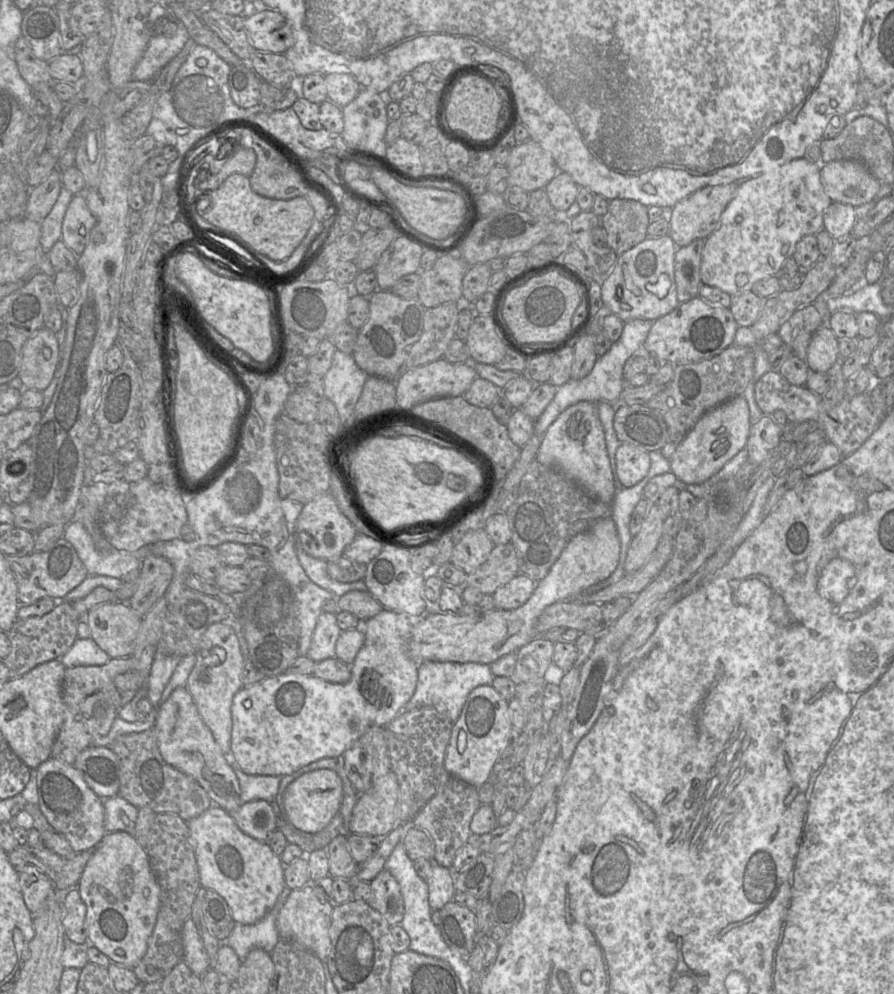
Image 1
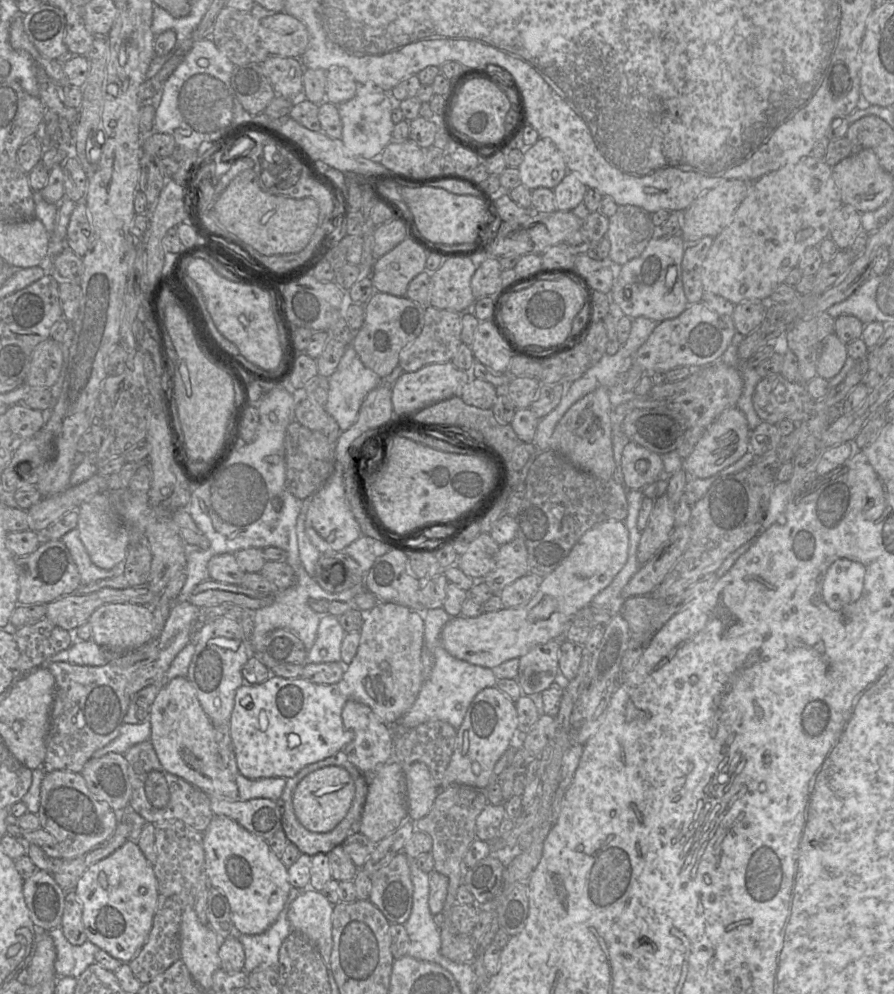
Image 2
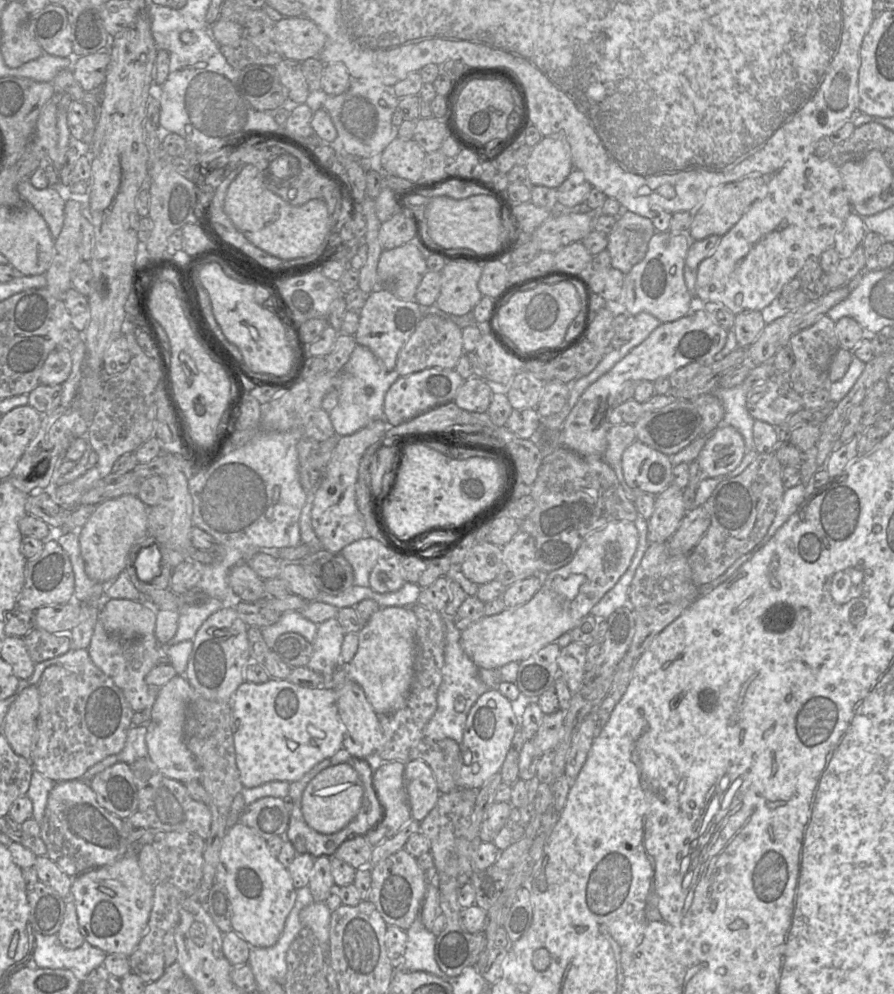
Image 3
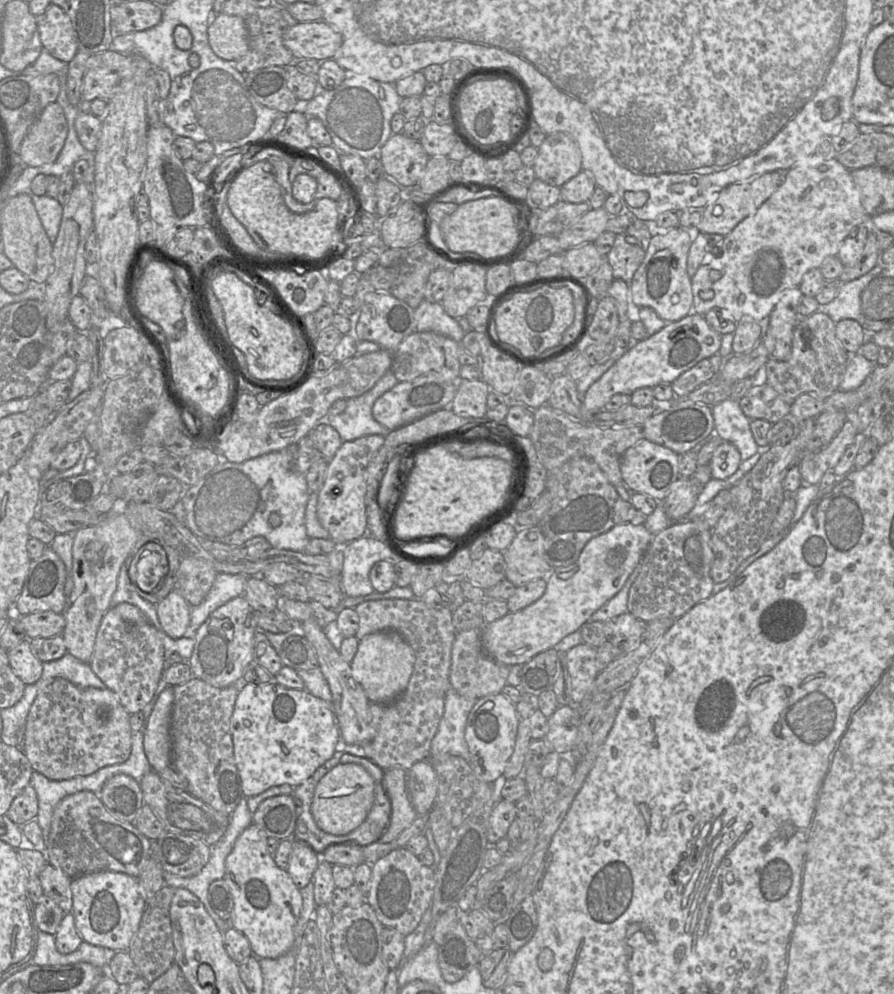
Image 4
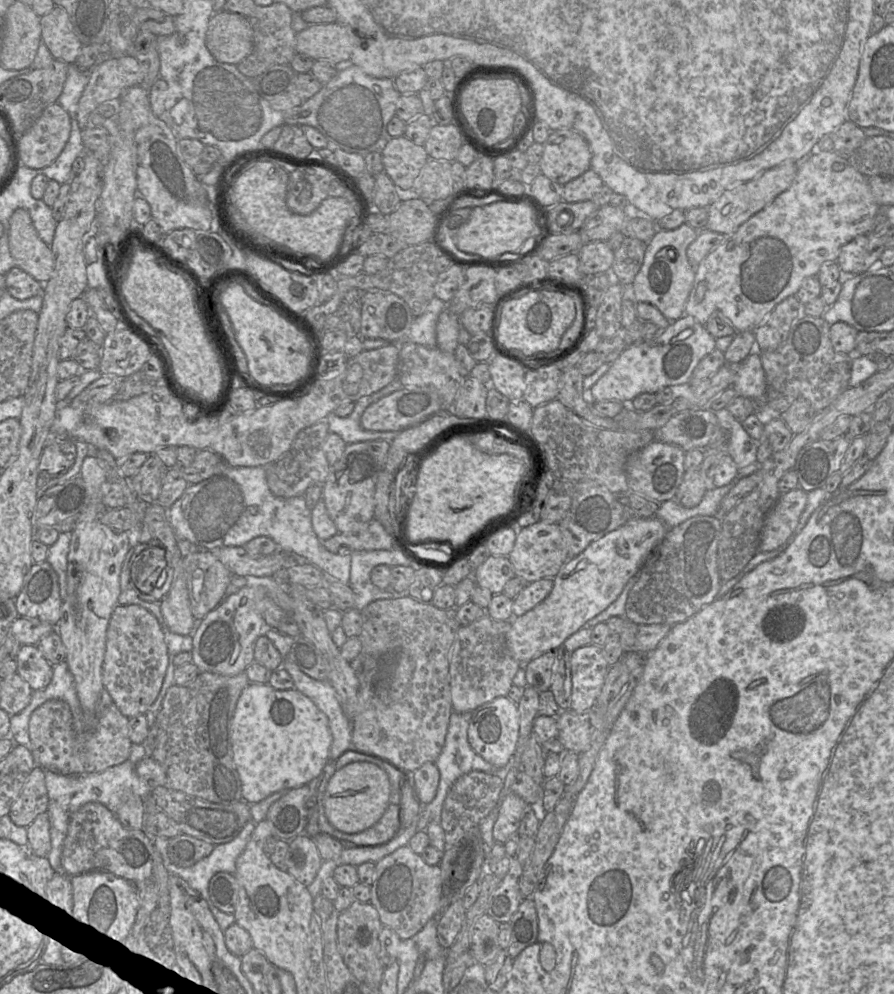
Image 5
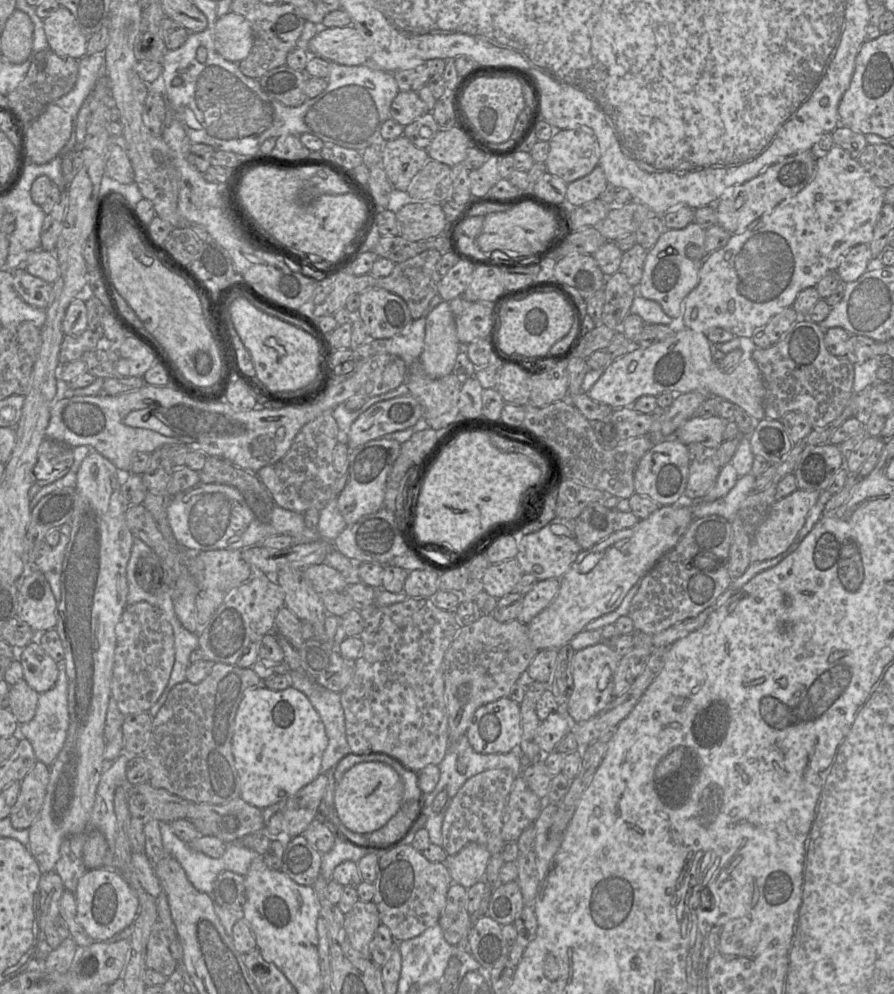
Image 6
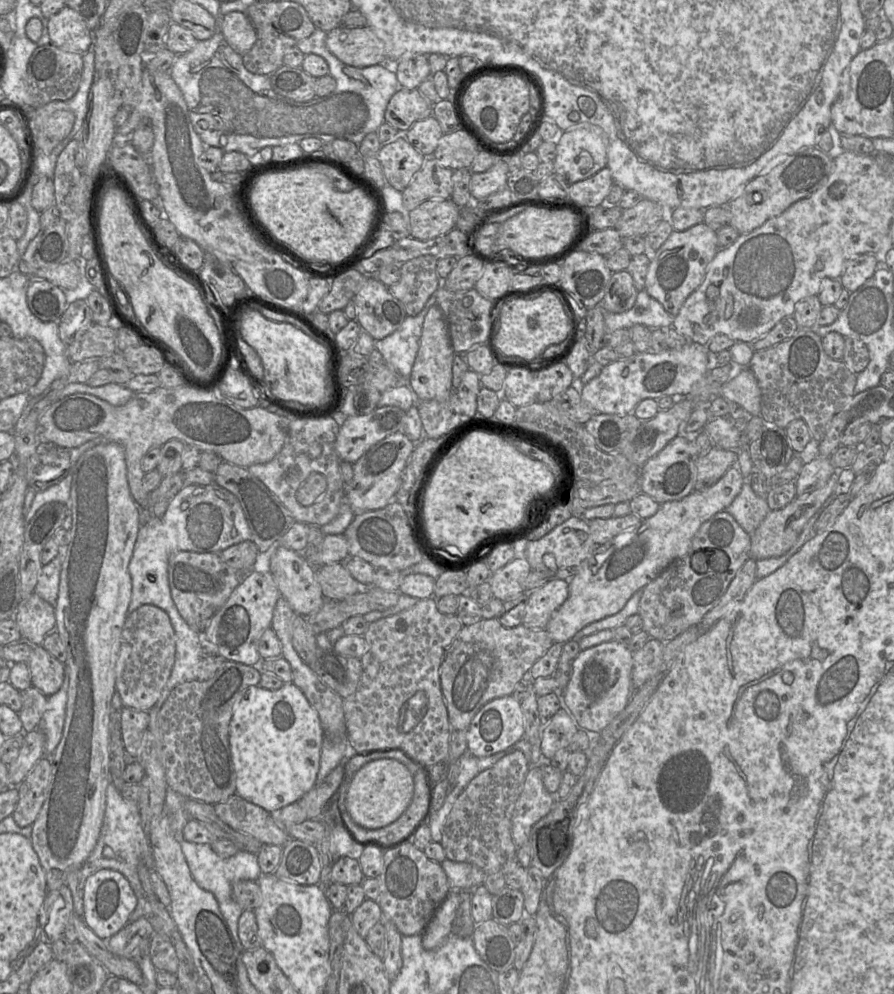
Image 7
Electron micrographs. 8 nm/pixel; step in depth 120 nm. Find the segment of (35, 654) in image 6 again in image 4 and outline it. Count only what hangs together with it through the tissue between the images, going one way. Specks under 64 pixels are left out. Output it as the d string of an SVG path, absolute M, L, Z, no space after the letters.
M29 639L22 640L16 647L8 650L8 658L9 666L25 685L40 679L43 662L33 654Z

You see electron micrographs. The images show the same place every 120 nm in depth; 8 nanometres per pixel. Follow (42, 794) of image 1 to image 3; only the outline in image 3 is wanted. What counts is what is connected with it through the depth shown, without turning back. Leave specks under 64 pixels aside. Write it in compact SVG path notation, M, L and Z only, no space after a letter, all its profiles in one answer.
M83 779L56 782L50 791L44 816L40 822L40 837L47 847L46 856L71 878L89 870L113 864L127 854L137 853L138 843L131 844L125 832L124 820L110 813L97 801L96 794Z

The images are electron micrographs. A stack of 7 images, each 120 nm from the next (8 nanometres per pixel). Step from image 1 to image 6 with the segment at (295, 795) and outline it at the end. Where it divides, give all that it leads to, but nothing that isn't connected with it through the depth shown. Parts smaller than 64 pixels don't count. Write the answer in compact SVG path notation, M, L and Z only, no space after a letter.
M361 762L350 768L336 784L334 805L342 824L355 833L371 833L383 827L399 810L404 786L399 774L389 764Z

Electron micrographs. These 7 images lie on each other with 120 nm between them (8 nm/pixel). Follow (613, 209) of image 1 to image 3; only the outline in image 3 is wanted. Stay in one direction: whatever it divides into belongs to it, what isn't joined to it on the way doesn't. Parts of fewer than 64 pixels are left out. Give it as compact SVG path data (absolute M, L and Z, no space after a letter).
M622 210L612 231L607 235L611 266L627 274L634 265L643 260L651 237L656 232L652 220Z

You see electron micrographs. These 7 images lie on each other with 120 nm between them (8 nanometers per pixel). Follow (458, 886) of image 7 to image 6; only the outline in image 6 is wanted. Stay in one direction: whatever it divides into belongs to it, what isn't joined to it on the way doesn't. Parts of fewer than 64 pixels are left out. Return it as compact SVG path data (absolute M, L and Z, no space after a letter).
M470 842L457 854L448 855L442 863L448 869L452 883L458 883L469 889L477 882L485 879L486 868L491 855L484 846Z

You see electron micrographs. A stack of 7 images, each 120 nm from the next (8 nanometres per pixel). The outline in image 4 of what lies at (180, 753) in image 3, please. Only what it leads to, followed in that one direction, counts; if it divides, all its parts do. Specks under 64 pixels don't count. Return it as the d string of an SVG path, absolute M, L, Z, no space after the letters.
M168 686L160 693L144 732L144 752L155 772L172 766L170 720L174 702L173 687Z

